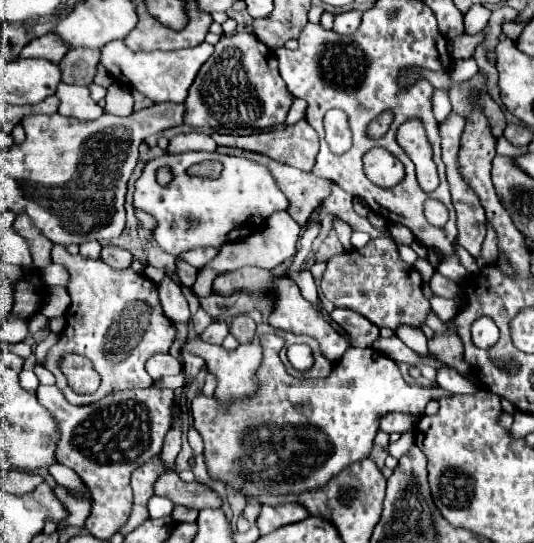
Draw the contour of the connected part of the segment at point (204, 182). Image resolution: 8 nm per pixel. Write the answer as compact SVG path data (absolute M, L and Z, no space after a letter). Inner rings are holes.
M165 152L163 156L157 156L151 162L147 162L147 166L143 168L141 178L135 182L133 208L145 210L155 218L157 222L153 230L155 244L163 252L179 258L183 252L189 252L199 246L221 248L225 242L245 240L249 234L255 234L259 226L263 226L273 212L287 210L289 202L287 196L275 184L271 172L249 158L217 154L217 152L185 152L177 156ZM203 160L223 162L221 176L213 180L187 174L187 168ZM165 164L173 168L175 178L171 180L169 186L159 186L155 182L155 172L159 166Z

